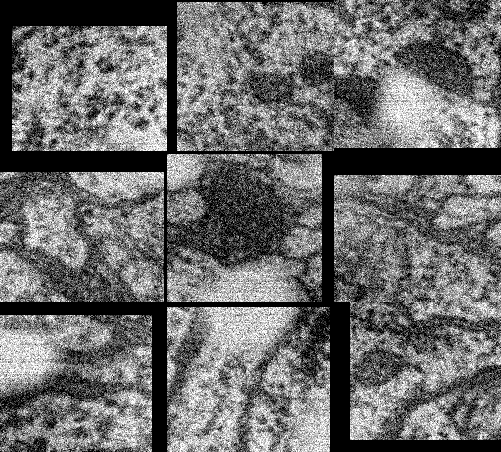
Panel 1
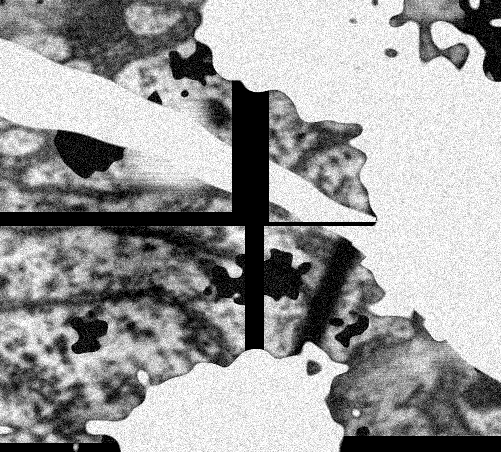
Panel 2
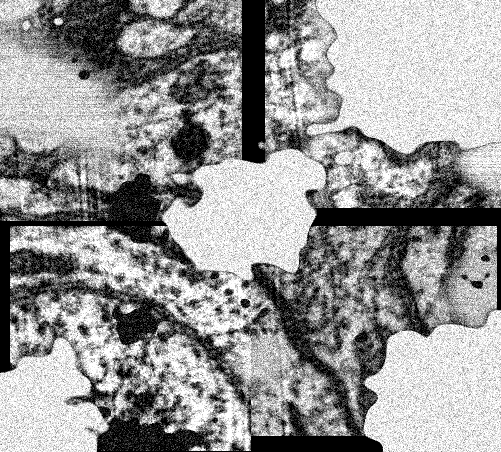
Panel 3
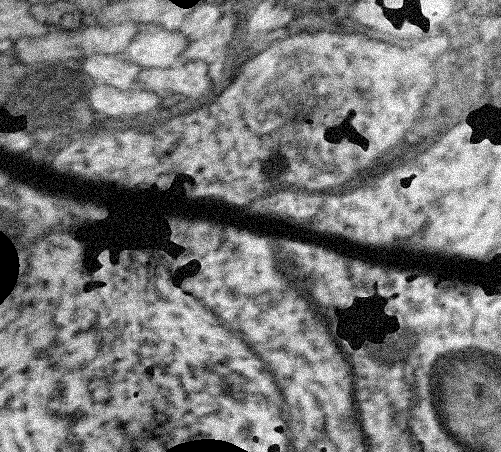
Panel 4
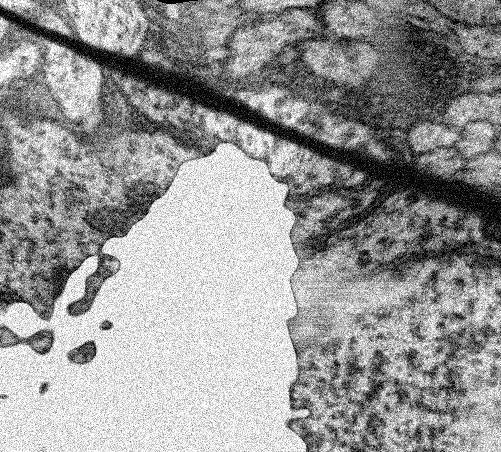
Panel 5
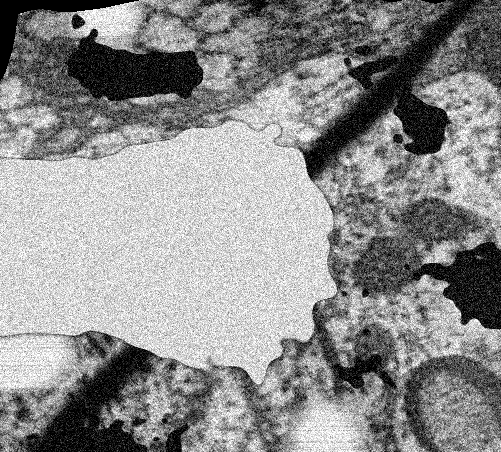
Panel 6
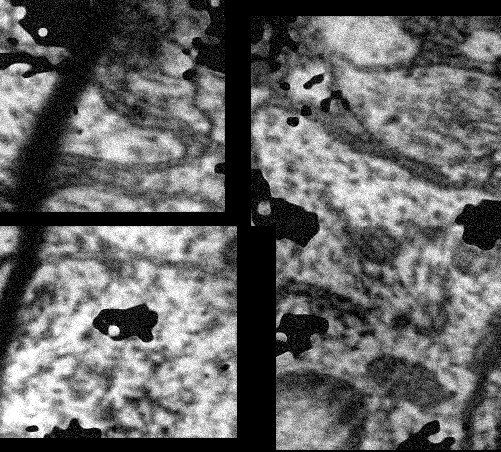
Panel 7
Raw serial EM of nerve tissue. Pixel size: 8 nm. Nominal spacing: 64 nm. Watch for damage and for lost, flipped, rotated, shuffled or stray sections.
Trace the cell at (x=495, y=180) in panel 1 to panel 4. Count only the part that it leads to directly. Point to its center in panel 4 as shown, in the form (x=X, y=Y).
(x=156, y=49)

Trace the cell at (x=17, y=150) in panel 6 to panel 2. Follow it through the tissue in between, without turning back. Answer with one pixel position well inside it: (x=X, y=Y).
(x=16, y=143)

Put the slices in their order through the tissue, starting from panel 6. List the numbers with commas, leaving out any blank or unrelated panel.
6, 4, 7, 1, 5, 2, 3

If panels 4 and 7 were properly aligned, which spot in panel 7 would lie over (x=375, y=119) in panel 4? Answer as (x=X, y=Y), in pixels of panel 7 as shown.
(x=385, y=122)

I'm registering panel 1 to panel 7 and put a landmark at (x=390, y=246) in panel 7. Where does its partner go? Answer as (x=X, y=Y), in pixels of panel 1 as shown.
(x=274, y=91)

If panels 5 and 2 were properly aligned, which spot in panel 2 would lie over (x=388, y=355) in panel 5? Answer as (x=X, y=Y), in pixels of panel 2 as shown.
(x=112, y=380)

